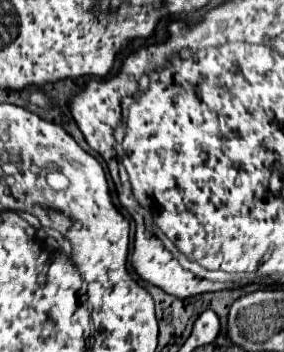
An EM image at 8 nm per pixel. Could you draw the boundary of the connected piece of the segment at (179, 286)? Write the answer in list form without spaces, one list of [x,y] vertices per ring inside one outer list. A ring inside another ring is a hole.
[[[145,233],[145,237],[137,237],[135,239],[135,249],[133,249],[133,267],[135,271],[141,275],[141,279],[161,287],[163,291],[175,295],[175,297],[181,297],[181,299],[187,299],[187,297],[193,297],[193,295],[199,295],[199,293],[205,293],[205,291],[219,291],[219,289],[229,288],[232,283],[217,283],[217,281],[207,281],[207,279],[199,279],[197,275],[193,275],[191,271],[185,271],[179,261],[163,247],[163,243],[153,235],[153,233]]]

